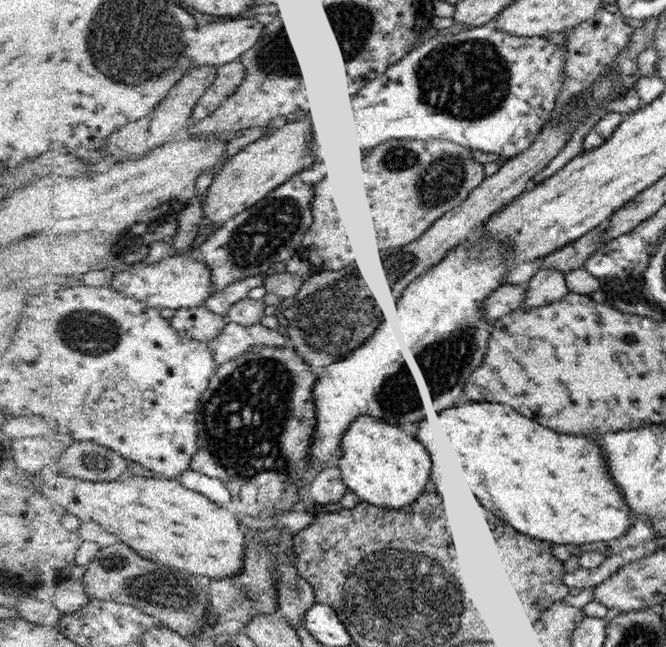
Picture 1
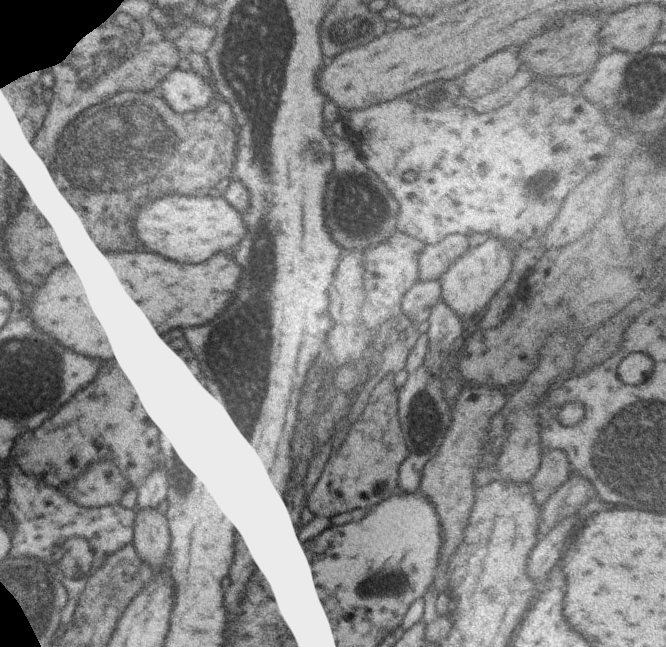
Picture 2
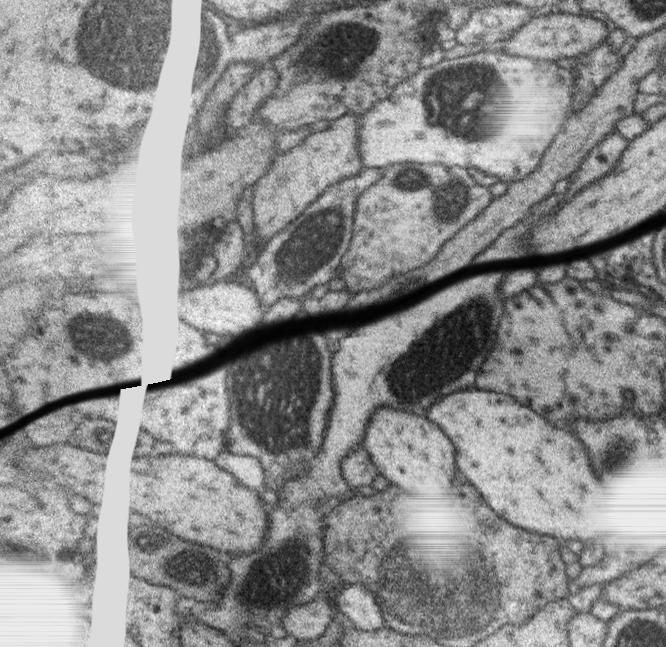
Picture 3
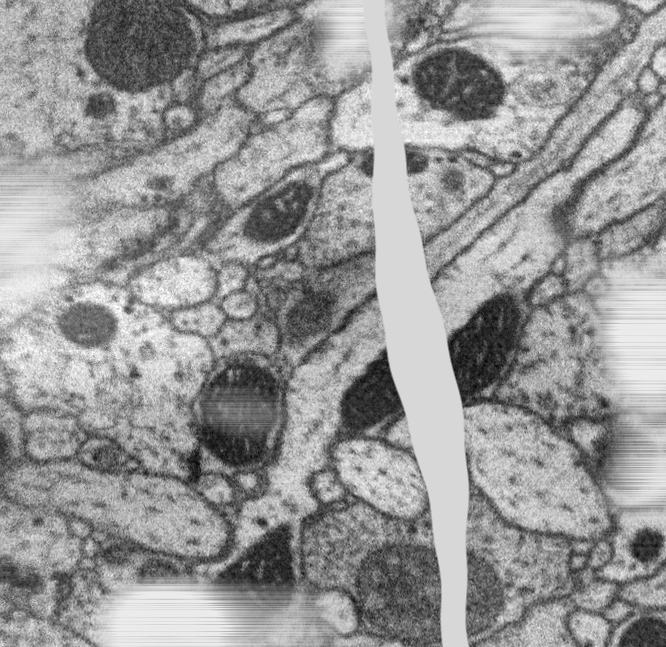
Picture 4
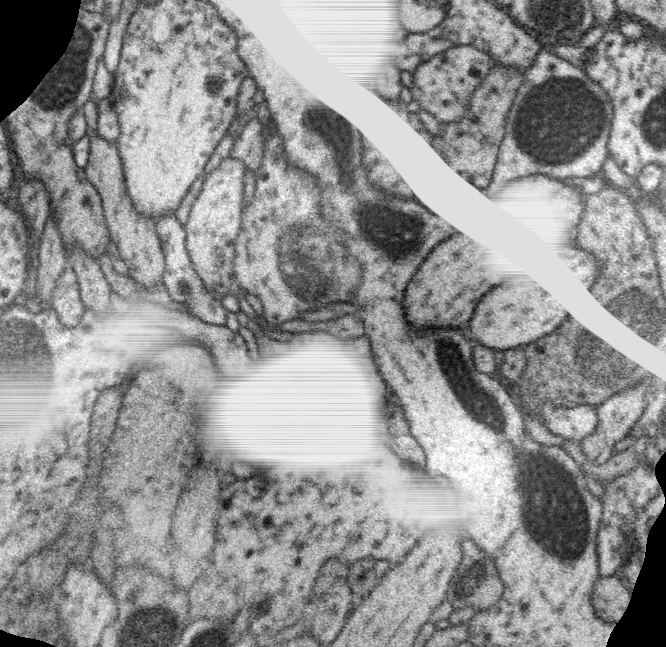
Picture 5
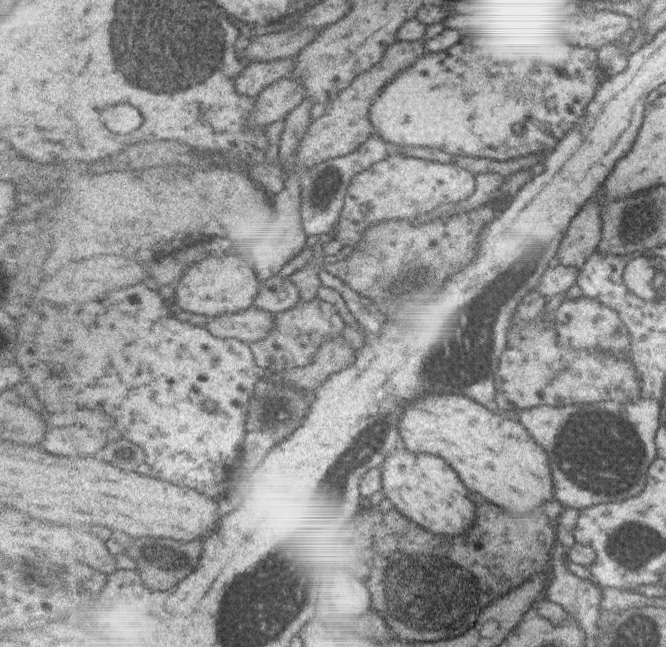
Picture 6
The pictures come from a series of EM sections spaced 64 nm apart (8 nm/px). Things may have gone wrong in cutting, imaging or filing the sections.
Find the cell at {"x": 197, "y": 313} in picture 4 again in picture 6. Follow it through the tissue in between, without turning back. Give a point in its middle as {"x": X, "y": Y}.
{"x": 255, "y": 324}

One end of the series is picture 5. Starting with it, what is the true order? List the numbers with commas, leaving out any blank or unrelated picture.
5, 6, 2, 4, 3, 1

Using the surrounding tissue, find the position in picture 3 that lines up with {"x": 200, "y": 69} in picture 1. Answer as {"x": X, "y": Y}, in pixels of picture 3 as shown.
{"x": 228, "y": 73}

